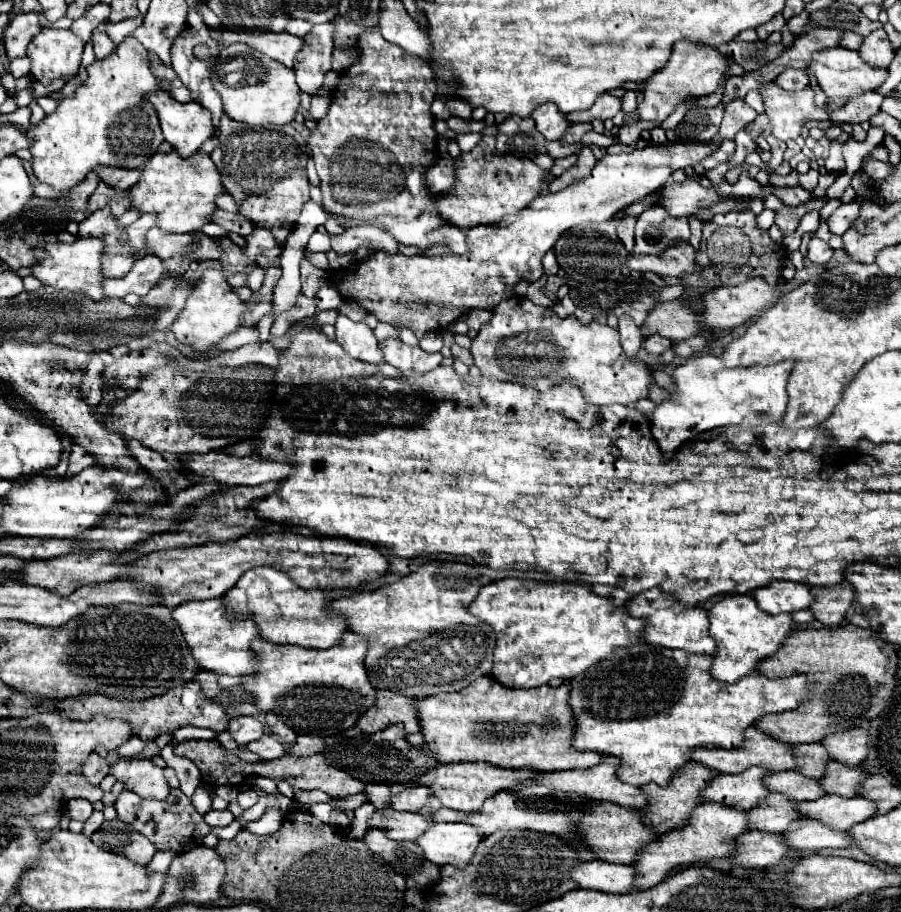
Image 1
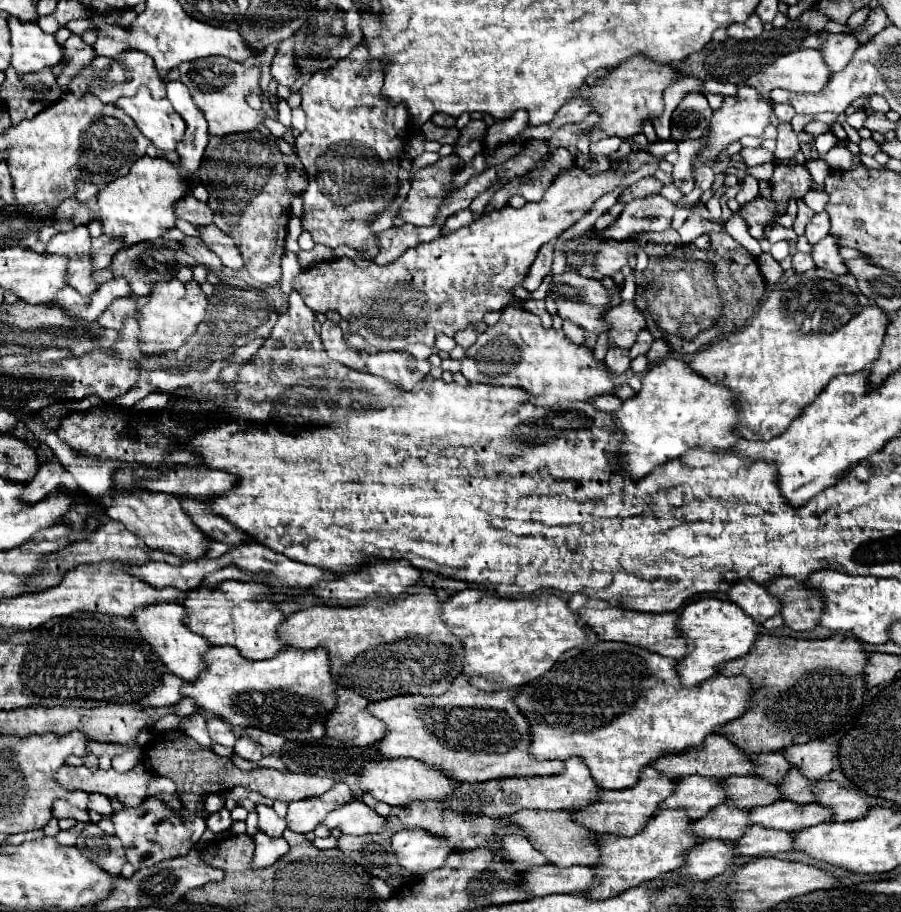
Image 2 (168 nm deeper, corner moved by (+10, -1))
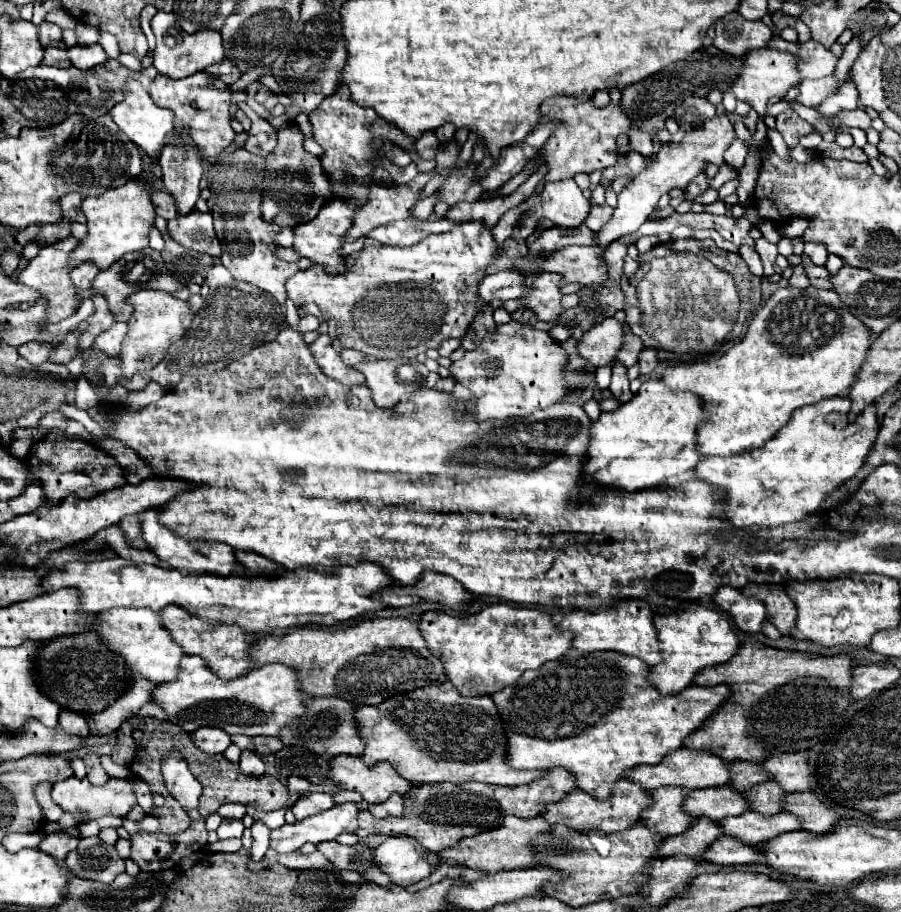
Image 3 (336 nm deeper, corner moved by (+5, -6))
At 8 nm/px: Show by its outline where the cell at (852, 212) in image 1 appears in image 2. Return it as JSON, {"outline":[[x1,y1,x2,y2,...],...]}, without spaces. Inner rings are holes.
{"outline":[[820,212,820,214,814,214,814,216,812,216,812,220,810,220,808,226,806,226,804,236,806,236,806,240,808,240,810,244,816,244,816,242,820,242,822,238,828,236,828,228,830,228,828,214,826,214,826,212]]}

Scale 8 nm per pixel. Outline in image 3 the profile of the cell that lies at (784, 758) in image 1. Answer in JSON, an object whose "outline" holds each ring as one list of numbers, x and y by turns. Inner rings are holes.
{"outline":[[677,749,673,753,669,753,661,763,657,765,639,765,631,771,625,773,625,777,633,779,635,783,639,783,641,787,649,789,649,791,655,791,663,785,681,785,681,787,687,787,687,789,705,789,705,787,719,787,719,785,727,785,729,783,729,767,727,763,717,757,715,753,711,751,693,751,693,749]]}

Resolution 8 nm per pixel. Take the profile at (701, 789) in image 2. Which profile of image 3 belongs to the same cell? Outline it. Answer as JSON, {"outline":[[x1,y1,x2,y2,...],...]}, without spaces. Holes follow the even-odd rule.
{"outline":[[677,787,655,789,653,791,655,803,653,807,645,809,645,813,641,813,641,819,659,837,671,837,671,835,685,833,685,829,689,829,691,821,695,819,683,809,687,795,689,795,687,789,677,789]]}

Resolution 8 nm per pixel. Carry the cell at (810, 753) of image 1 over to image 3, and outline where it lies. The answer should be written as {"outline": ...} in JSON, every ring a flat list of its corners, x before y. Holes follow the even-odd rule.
{"outline":[[751,761,729,763,729,771,731,771,729,787,737,789,739,793,745,793,747,789,771,779,771,773,767,773,759,763,751,763]]}

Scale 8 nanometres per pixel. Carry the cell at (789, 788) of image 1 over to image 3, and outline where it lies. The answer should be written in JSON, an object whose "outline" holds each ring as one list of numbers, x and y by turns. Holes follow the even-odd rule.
{"outline":[[729,785,689,791,685,811,695,817,709,817,711,821,723,821,727,817,743,815,751,809,743,793,737,793]]}

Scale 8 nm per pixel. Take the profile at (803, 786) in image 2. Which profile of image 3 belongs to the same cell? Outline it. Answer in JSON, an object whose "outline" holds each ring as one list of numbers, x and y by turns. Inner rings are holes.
{"outline":[[765,781,749,791,745,791,755,811,763,815,775,815,783,809,783,791,777,781]]}

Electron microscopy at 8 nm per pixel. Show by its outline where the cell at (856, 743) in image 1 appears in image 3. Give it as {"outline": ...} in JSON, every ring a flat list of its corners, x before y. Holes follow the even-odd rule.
{"outline":[[779,753,769,757,763,767,773,775,775,781,787,791,809,791,813,787,813,773,809,773,809,761,801,753]]}

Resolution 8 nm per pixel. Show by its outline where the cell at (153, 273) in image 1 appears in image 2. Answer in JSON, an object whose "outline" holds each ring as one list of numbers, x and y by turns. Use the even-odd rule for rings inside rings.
{"outline":[[110,280,88,296,80,296,76,290,66,286,56,294,52,304,58,306,64,312,64,316,72,320,72,324,80,324,80,322,94,322,112,300,122,296,130,296,128,282]]}

